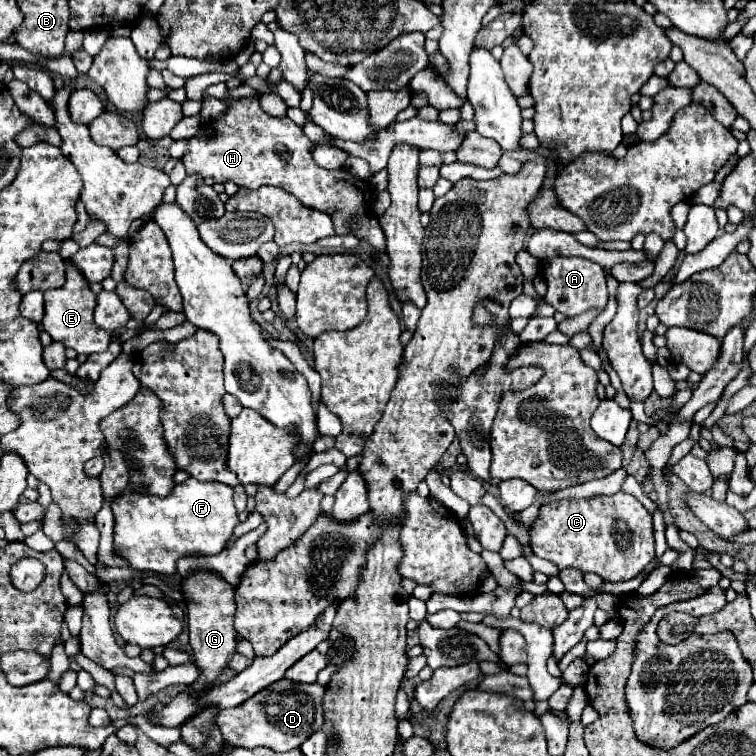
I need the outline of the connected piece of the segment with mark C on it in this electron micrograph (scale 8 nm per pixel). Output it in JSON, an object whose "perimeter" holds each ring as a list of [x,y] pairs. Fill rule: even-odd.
{"perimeter":[[[631,493],[589,499],[555,499],[539,509],[531,525],[531,551],[559,569],[597,573],[603,581],[627,581],[641,573],[655,557],[653,523],[647,509]]]}

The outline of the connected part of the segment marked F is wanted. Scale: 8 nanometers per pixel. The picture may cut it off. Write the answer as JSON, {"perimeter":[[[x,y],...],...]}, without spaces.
{"perimeter":[[[187,479],[173,489],[169,499],[157,499],[153,495],[123,493],[113,501],[115,515],[115,551],[129,561],[129,567],[141,571],[153,571],[157,575],[175,575],[175,563],[189,555],[217,555],[223,551],[227,539],[237,527],[237,511],[233,507],[233,489],[223,483],[201,483],[197,479]]]}

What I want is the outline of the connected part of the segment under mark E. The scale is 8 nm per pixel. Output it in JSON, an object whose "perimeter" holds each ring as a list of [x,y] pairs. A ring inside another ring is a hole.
{"perimeter":[[[67,263],[67,281],[59,289],[49,289],[45,291],[45,315],[43,315],[43,329],[53,337],[53,341],[63,343],[65,347],[81,353],[81,355],[91,355],[91,353],[103,353],[109,343],[113,341],[109,331],[99,329],[93,323],[93,309],[95,309],[95,293],[89,289],[89,283],[81,279],[81,273],[77,267]]]}

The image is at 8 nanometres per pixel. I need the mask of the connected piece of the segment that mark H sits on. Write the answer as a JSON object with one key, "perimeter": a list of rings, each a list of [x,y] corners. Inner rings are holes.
{"perimeter":[[[226,83],[209,85],[205,97],[229,99],[231,109],[225,115],[205,127],[189,139],[189,147],[183,155],[183,165],[187,175],[213,177],[219,183],[233,181],[235,185],[247,189],[259,189],[263,185],[275,185],[295,195],[303,205],[315,207],[333,219],[337,235],[355,235],[359,241],[371,245],[377,253],[385,251],[385,235],[379,227],[377,215],[371,211],[371,185],[369,181],[359,181],[345,169],[327,171],[319,167],[311,155],[311,141],[301,131],[297,123],[289,117],[267,115],[258,97],[231,99],[227,97]],[[269,177],[269,179],[263,179]]]}

